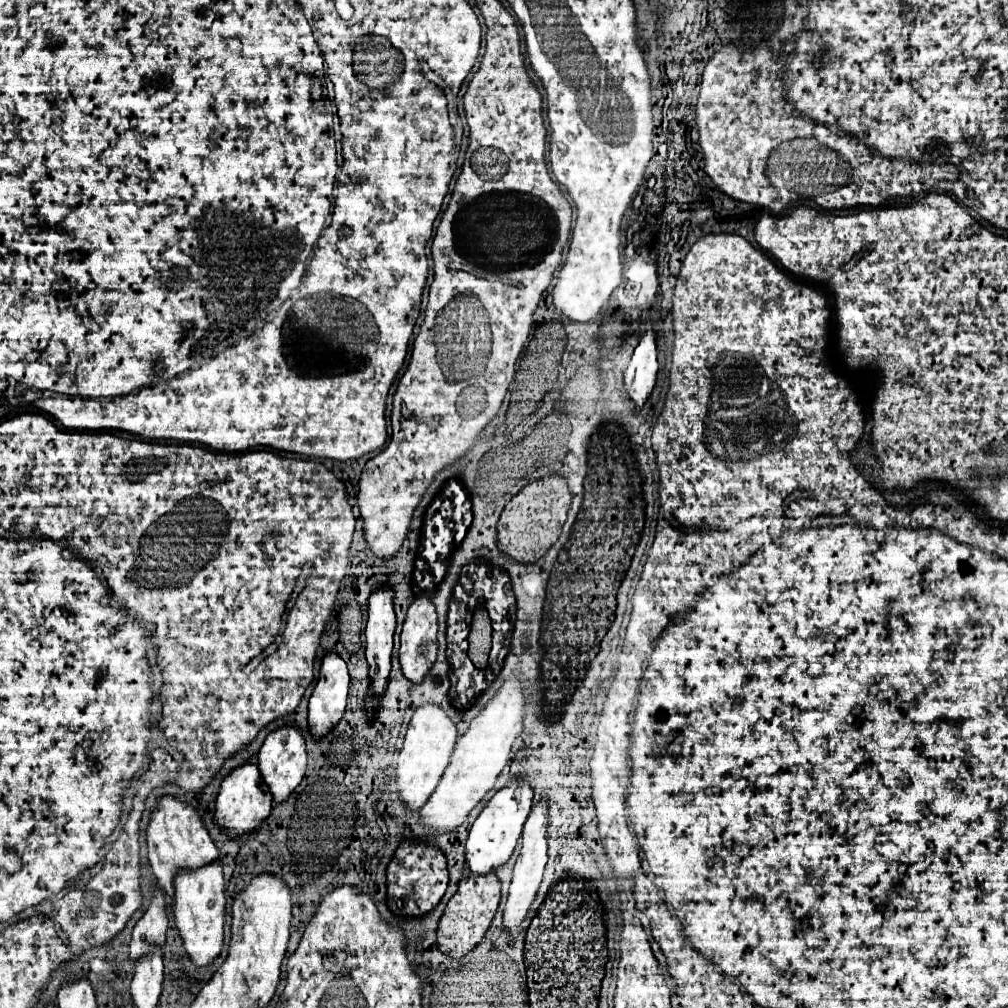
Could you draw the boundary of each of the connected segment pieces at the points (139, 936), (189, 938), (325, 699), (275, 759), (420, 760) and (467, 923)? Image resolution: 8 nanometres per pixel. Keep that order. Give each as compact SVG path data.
M157 888L149 910L143 914L143 918L137 922L133 930L131 940L131 962L137 962L139 958L147 956L151 952L151 946L163 946L165 944L165 932L167 932L167 916L165 916L165 894Z
M207 864L199 870L181 870L175 876L175 924L181 934L183 946L195 966L209 966L223 950L223 926L225 926L225 884L221 864Z
M327 654L321 664L321 678L309 698L309 732L313 738L325 738L343 718L349 692L347 664L335 654Z
M285 726L267 736L267 740L259 752L257 768L259 768L263 782L269 786L275 804L285 802L289 798L289 794L301 784L301 780L305 776L305 764L307 764L307 752L305 752L305 740L303 740L301 730L297 730L293 726Z
M425 704L415 710L403 748L399 752L397 768L395 768L395 782L397 782L397 794L399 800L413 812L421 810L421 806L429 800L429 796L435 792L443 770L447 768L447 762L451 758L451 750L457 742L457 728L455 724L447 718L441 706L435 704Z
M469 874L469 878L463 878L457 894L449 900L437 928L439 950L453 960L461 960L467 952L471 952L487 934L495 910L499 906L499 898L501 898L501 882L497 880L495 874L483 874L483 876Z

